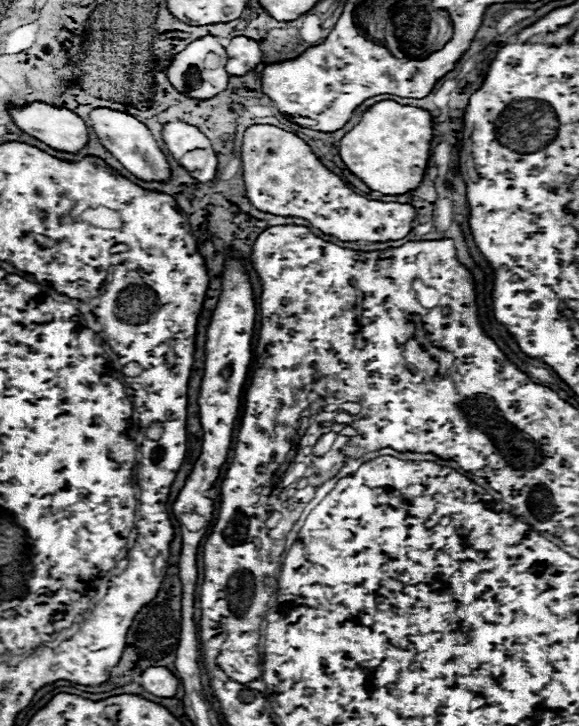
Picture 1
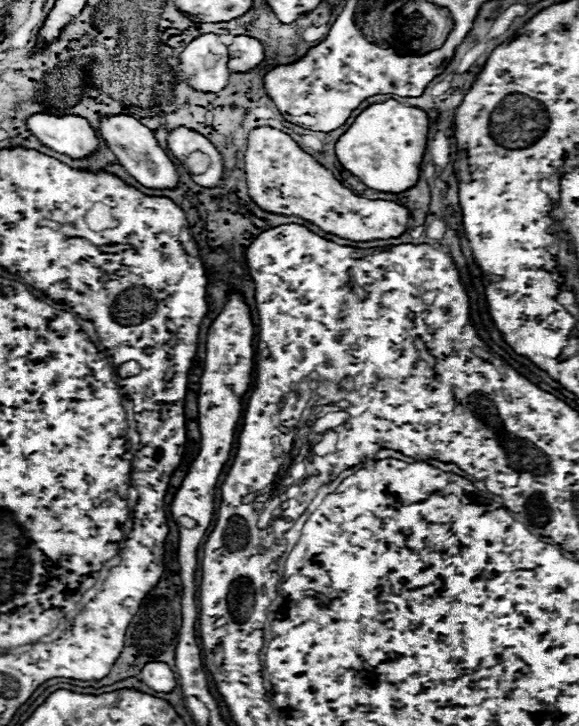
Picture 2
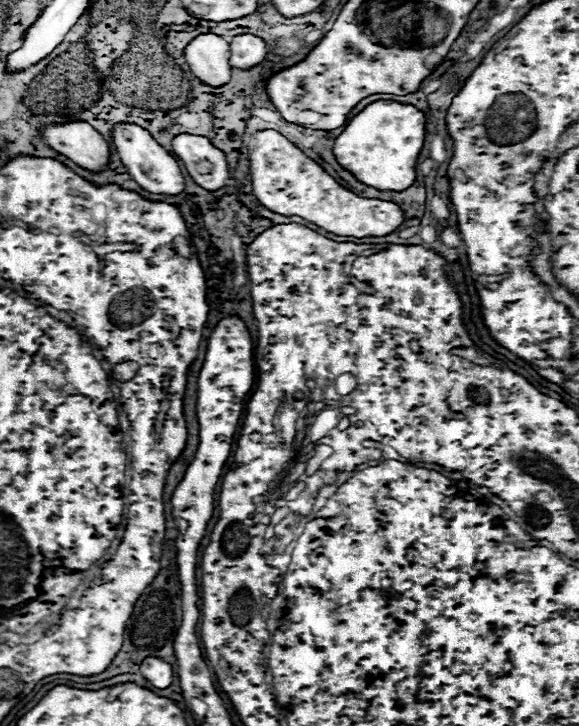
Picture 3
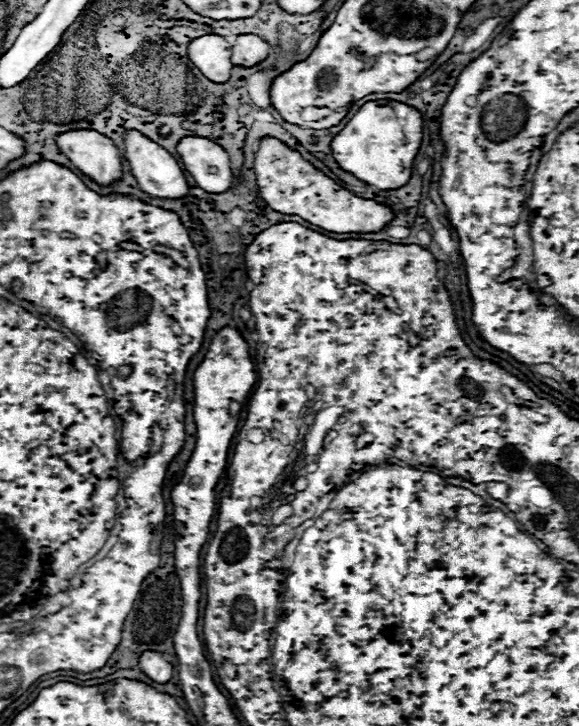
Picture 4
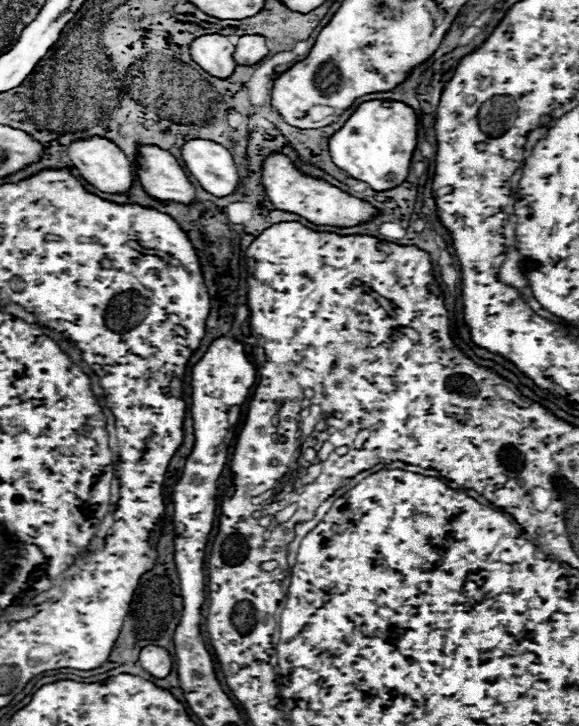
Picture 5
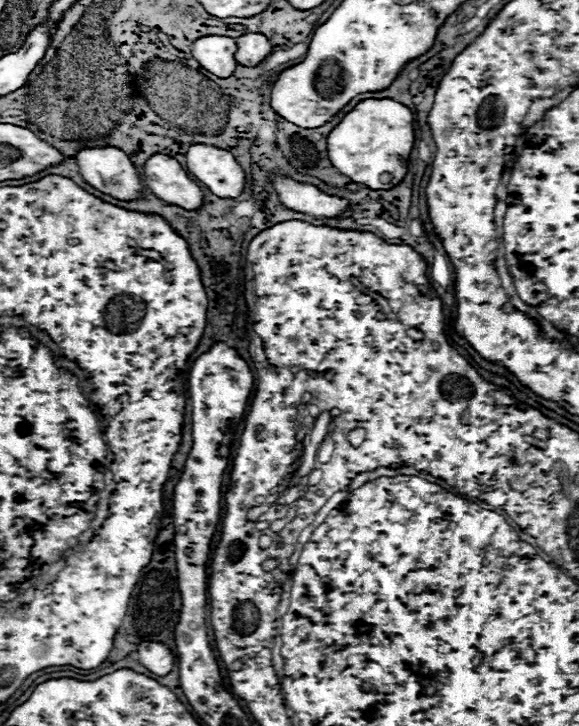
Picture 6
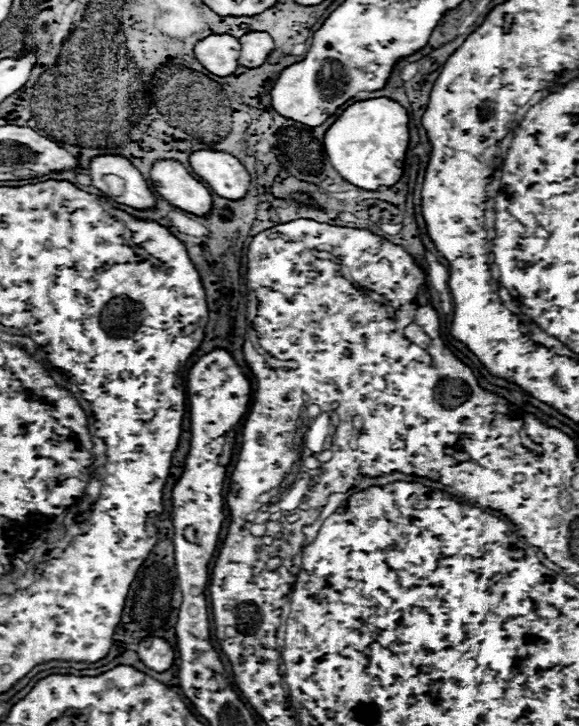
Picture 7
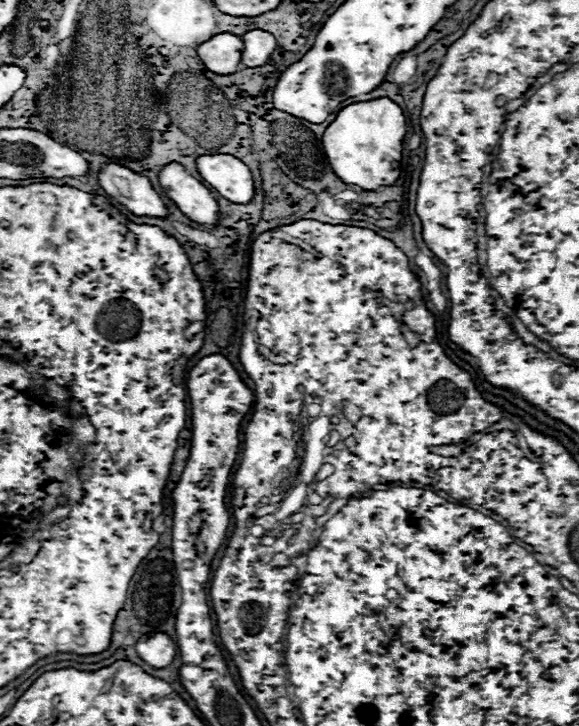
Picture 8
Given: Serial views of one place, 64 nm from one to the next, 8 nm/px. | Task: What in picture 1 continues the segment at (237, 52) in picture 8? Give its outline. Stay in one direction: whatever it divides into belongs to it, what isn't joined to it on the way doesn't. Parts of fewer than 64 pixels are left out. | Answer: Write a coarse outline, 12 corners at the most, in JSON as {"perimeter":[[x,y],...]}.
{"perimeter":[[204,36],[172,58],[168,82],[188,98],[224,92],[228,56]]}

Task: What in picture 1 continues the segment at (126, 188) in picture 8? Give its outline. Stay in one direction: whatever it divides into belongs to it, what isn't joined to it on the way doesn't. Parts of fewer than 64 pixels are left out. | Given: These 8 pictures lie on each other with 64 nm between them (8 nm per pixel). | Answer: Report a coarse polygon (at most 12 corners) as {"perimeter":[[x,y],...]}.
{"perimeter":[[46,102],[8,104],[22,132],[76,154],[86,124]]}

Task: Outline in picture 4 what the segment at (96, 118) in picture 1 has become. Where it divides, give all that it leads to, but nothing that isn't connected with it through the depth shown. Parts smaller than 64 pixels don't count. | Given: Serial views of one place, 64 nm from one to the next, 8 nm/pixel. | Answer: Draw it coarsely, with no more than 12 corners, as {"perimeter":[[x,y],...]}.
{"perimeter":[[138,130],[124,132],[124,158],[144,192],[184,198],[178,160]]}

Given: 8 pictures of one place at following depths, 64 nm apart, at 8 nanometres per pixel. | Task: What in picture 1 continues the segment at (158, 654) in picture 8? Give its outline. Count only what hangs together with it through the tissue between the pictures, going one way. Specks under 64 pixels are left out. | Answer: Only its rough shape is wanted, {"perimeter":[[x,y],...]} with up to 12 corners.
{"perimeter":[[164,666],[142,672],[140,684],[154,696],[172,698],[178,678]]}

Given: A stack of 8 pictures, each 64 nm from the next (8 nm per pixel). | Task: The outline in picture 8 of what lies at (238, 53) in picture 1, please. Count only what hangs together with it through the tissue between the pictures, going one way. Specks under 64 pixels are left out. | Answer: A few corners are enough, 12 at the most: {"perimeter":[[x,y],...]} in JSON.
{"perimeter":[[264,30],[242,36],[244,66],[262,66],[276,50]]}

